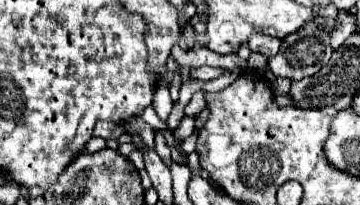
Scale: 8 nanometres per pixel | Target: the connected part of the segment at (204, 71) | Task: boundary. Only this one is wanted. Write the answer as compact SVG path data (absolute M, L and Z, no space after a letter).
M206 66L206 68L190 70L190 76L194 76L194 80L204 80L204 82L208 82L208 80L218 78L222 72L224 72L222 68L210 68L210 66Z

